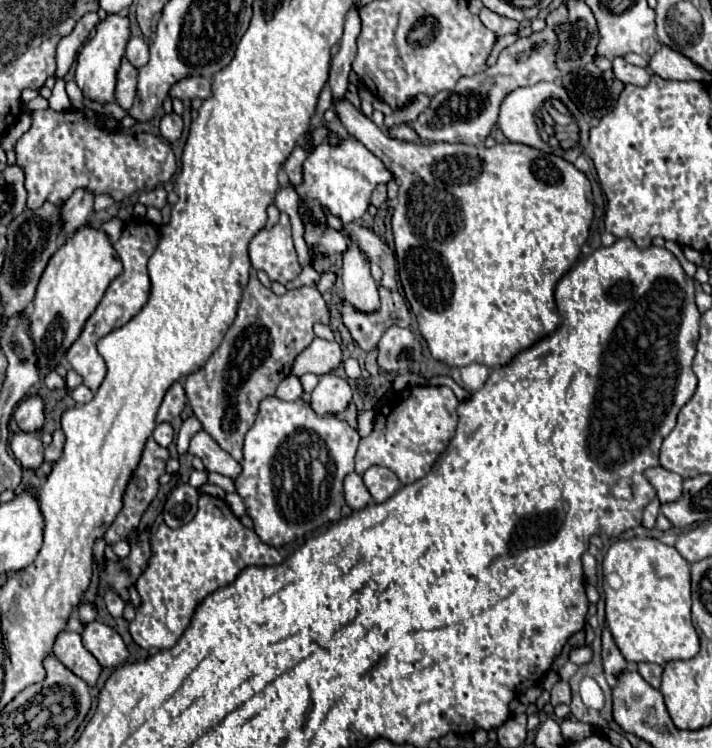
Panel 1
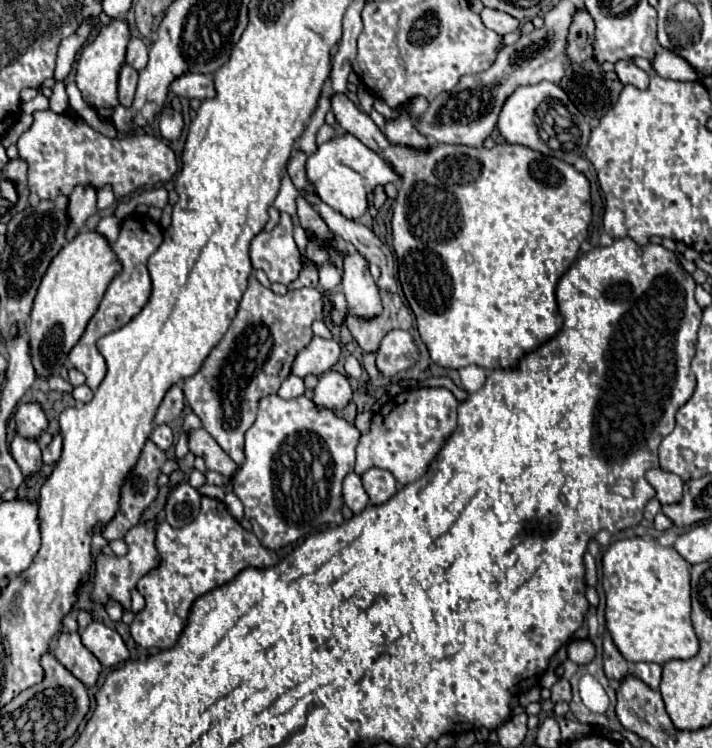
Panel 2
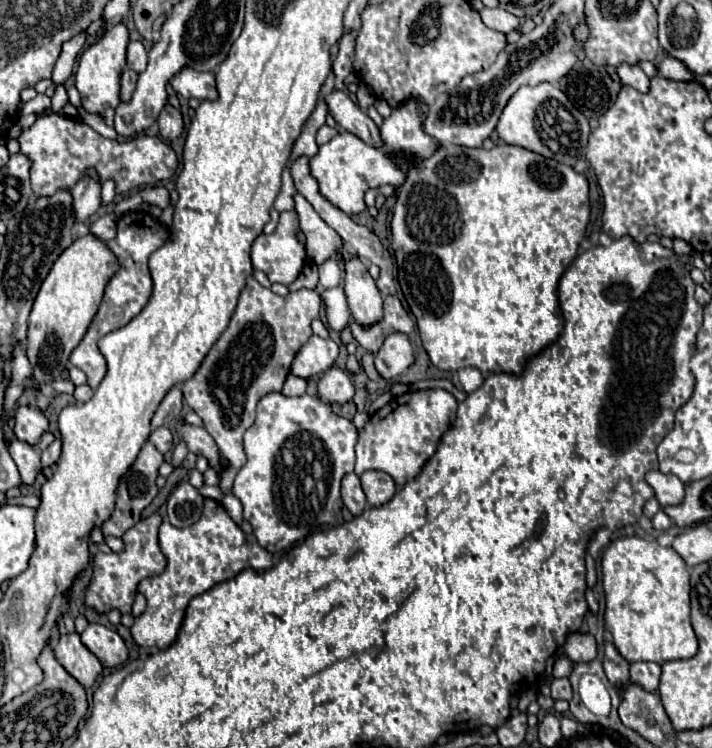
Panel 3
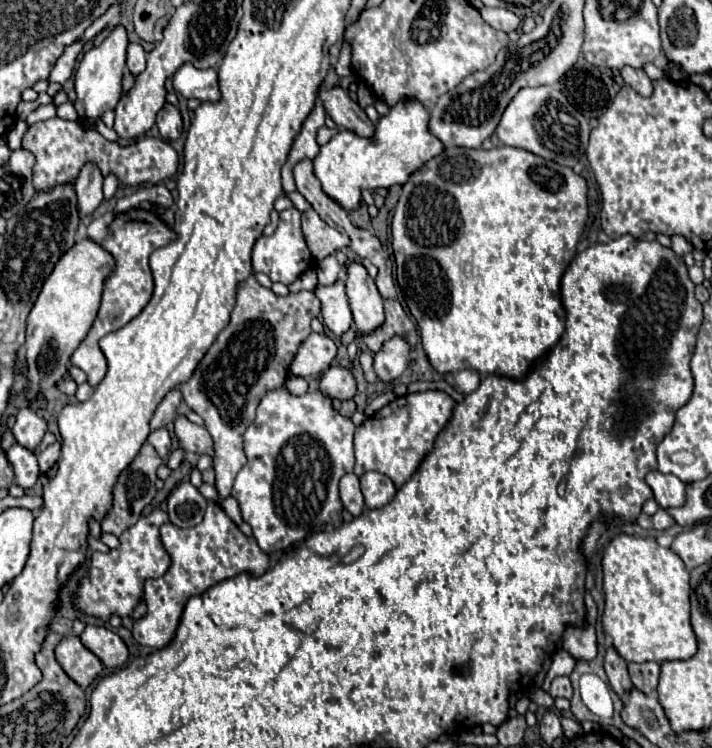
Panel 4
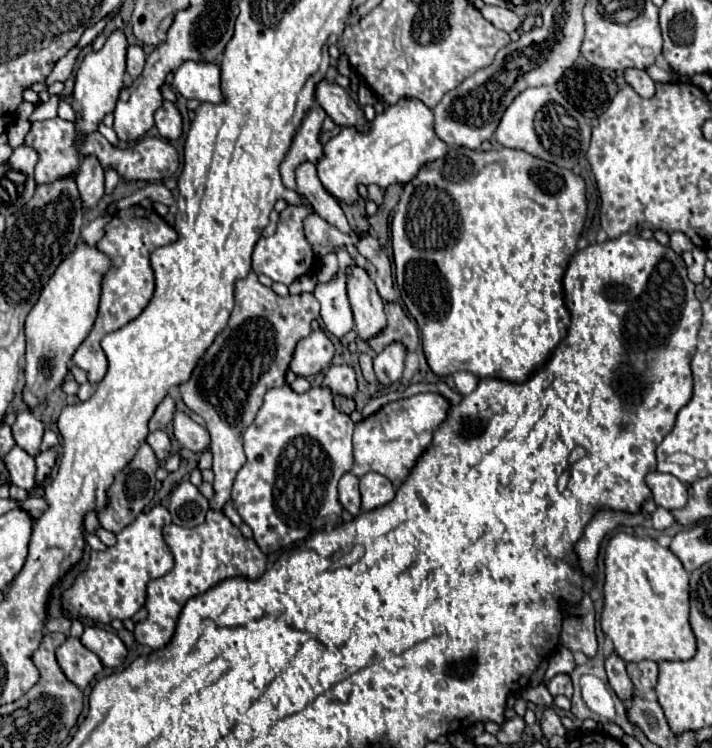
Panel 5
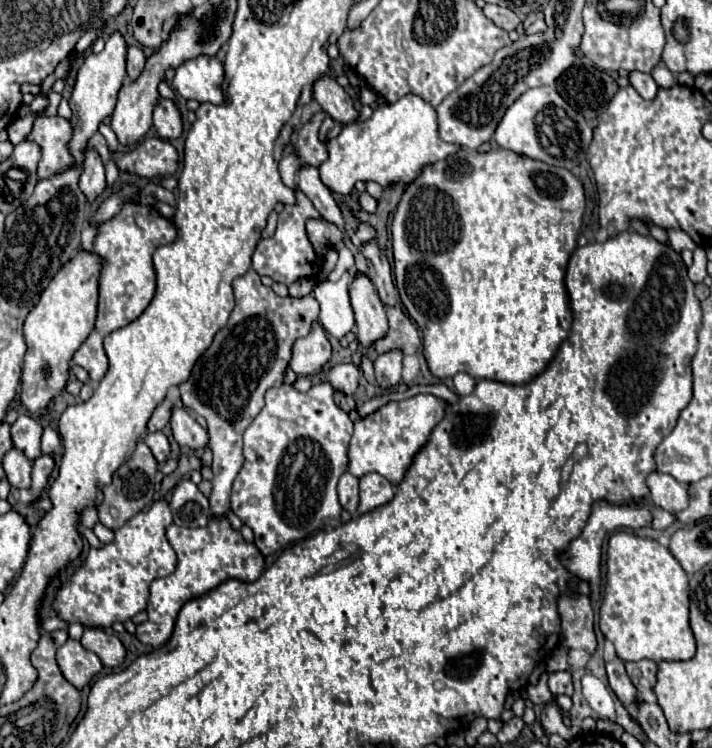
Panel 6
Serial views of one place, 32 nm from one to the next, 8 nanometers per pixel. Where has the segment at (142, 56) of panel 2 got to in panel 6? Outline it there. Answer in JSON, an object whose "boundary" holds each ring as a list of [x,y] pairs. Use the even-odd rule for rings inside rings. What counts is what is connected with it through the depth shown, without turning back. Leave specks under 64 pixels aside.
{"boundary":[[[136,46],[128,48],[126,70],[128,70],[128,78],[130,78],[132,82],[142,74],[142,70],[144,70],[144,62],[146,62],[146,58],[144,58],[144,54],[142,54],[140,48],[136,48]]]}

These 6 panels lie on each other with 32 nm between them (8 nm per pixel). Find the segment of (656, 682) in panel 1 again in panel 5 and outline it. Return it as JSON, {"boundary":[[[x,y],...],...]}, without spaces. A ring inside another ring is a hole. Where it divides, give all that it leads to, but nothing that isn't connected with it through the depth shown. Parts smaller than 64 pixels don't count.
{"boundary":[[[652,660],[628,662],[626,670],[640,696],[650,696],[654,692],[654,686],[658,680],[658,664],[656,662],[652,662]]]}

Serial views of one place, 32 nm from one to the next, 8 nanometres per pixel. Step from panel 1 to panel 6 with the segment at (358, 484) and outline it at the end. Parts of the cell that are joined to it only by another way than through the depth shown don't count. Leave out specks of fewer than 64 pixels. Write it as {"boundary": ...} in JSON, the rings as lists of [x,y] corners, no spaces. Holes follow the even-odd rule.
{"boundary":[[[344,472],[338,482],[338,496],[340,504],[344,510],[350,514],[356,514],[356,504],[358,504],[358,478],[352,476],[350,472]]]}

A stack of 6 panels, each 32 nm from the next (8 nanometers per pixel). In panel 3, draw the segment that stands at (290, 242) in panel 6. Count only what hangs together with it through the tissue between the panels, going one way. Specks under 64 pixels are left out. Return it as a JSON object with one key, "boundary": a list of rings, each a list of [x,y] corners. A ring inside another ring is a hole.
{"boundary":[[[296,210],[280,212],[280,222],[278,222],[278,228],[274,230],[274,234],[270,234],[270,236],[260,234],[252,244],[252,266],[254,266],[254,270],[262,270],[270,278],[270,282],[280,282],[284,286],[292,284],[308,262],[306,248],[304,248],[304,244],[300,244],[298,232],[300,232],[300,224],[298,224]]]}

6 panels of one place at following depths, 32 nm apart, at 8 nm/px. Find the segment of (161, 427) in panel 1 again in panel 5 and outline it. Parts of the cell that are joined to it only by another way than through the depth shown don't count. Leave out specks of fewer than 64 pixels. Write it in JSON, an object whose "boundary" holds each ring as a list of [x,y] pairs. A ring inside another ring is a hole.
{"boundary":[[[160,430],[160,432],[150,432],[150,434],[146,436],[146,442],[152,446],[156,458],[158,458],[160,462],[166,462],[166,458],[170,456],[170,440],[168,440],[166,432],[164,432],[164,430]]]}

